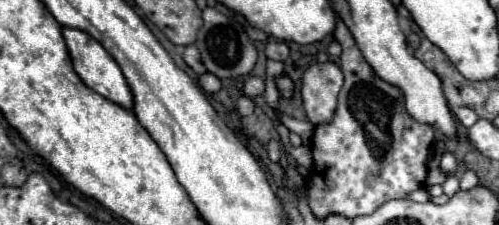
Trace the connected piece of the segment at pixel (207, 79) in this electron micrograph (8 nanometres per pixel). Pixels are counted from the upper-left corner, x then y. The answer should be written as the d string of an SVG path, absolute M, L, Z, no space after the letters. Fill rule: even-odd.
M204 72L204 74L200 76L200 86L202 86L204 92L214 94L214 92L220 90L220 78L214 76L214 74L210 74L210 72Z

